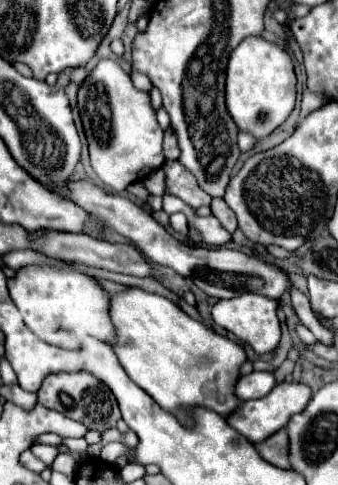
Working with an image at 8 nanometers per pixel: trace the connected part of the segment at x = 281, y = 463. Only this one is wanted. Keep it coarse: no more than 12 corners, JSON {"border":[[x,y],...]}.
{"border":[[276,431],[254,445],[274,467],[288,469],[288,435]]}

